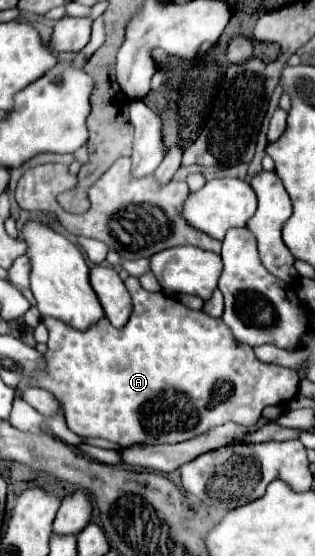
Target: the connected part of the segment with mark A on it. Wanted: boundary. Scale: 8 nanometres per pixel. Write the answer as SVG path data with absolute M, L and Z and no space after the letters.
M130 276L124 284L132 298L132 314L120 330L108 320L98 320L88 330L76 330L56 318L42 318L42 324L50 334L48 350L44 352L46 366L24 378L18 386L18 390L24 390L24 386L38 384L52 392L64 404L68 428L78 436L104 438L118 446L158 444L154 440L184 442L188 438L160 436L194 438L226 422L254 426L266 406L288 404L298 394L298 374L278 364L260 362L248 344L234 338L222 318L212 318L202 310L188 310L176 298L162 292L146 292L138 278Z

